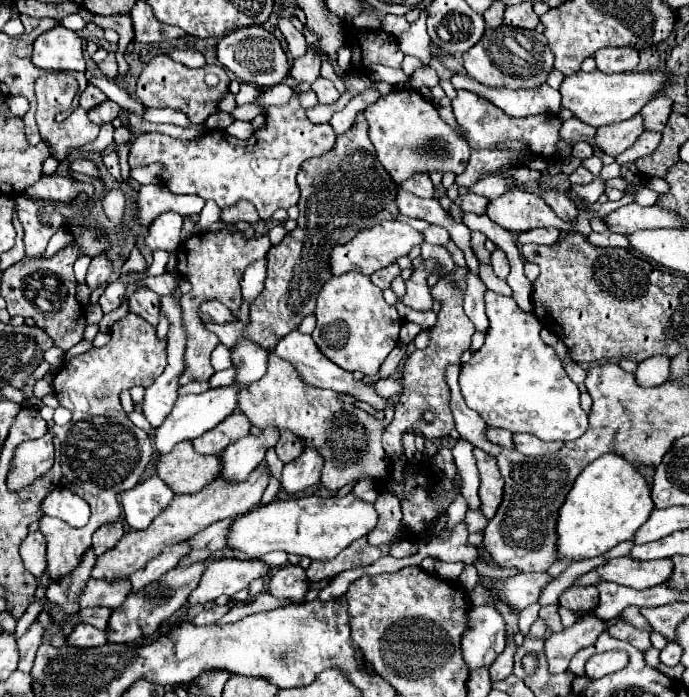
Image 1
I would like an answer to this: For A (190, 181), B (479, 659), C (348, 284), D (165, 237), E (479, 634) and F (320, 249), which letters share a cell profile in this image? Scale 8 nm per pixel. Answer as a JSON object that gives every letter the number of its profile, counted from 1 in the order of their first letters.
{"A":1,"B":2,"C":3,"D":4,"E":2,"F":5}

